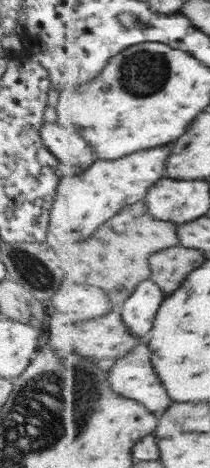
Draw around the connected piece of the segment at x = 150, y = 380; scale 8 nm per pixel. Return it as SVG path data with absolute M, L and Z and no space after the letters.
M140 344L131 352L104 364L108 378L112 378L112 390L144 403L155 414L166 411L174 402L154 372L148 344Z

